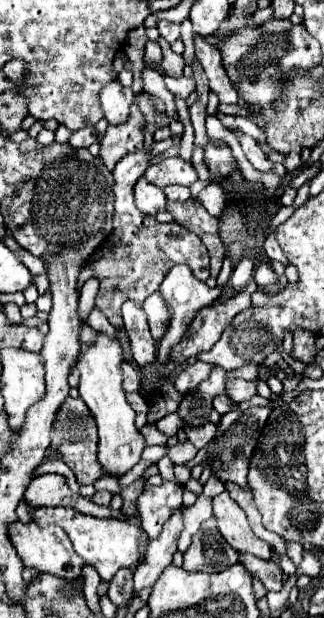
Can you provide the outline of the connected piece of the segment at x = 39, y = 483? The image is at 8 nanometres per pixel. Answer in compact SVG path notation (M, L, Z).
M40 475L34 477L24 493L24 499L30 507L72 507L84 515L92 517L112 517L112 519L132 519L124 511L116 511L112 507L100 507L90 501L90 497L82 497L74 493L62 475Z

